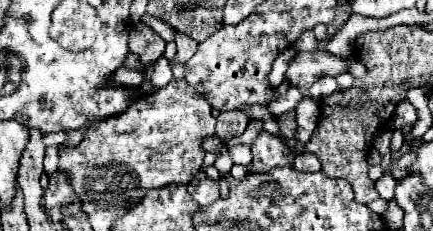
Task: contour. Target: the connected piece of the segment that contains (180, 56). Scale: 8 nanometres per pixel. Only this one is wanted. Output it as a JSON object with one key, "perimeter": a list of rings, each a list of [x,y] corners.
{"perimeter":[[[176,32],[174,42],[176,42],[176,46],[178,46],[178,52],[176,52],[176,56],[170,60],[170,66],[184,64],[184,62],[196,52],[196,46],[198,46],[192,38],[188,38],[188,36],[182,34],[182,32]]]}

